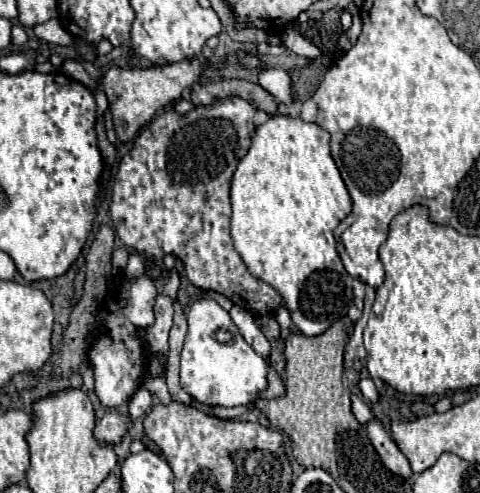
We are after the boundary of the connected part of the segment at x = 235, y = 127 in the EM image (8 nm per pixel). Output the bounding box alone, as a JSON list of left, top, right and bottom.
[109,96,283,314]

